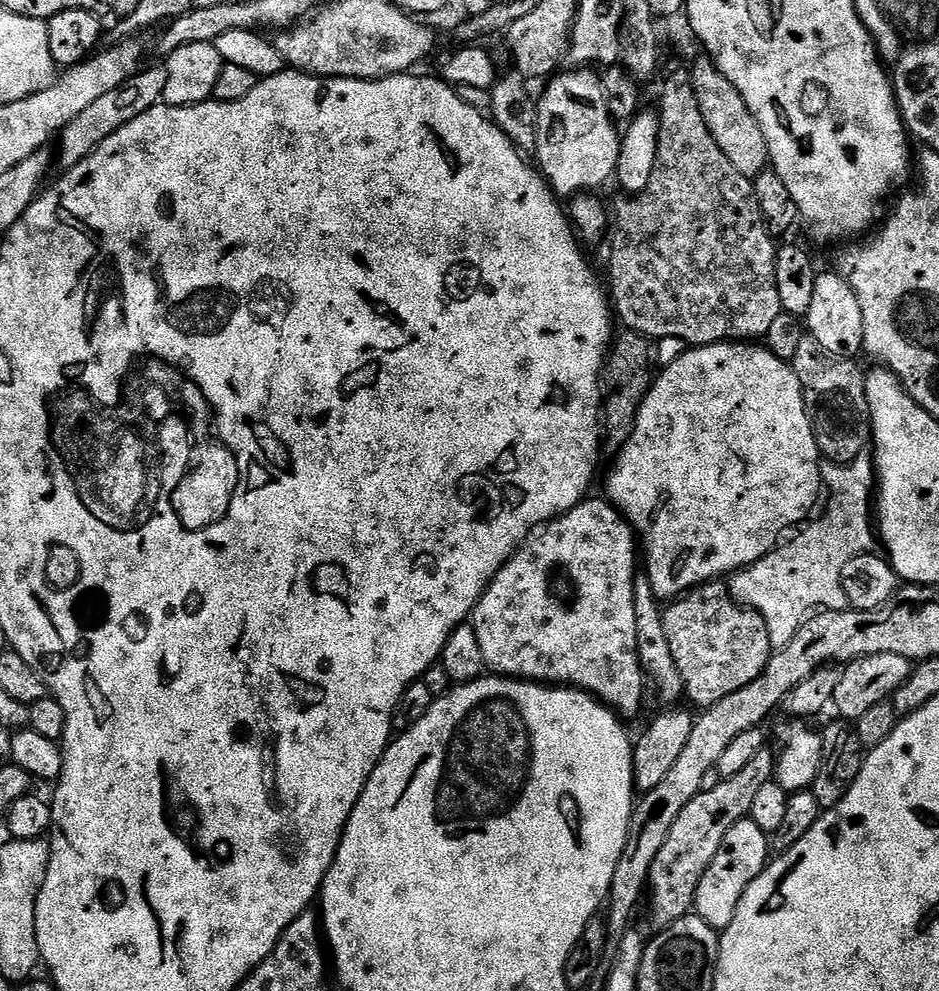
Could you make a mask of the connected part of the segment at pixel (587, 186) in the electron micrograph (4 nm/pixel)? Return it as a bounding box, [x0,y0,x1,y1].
[534,66,622,198]

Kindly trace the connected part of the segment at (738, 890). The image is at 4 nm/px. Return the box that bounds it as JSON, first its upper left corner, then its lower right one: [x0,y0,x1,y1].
[695,820,770,930]

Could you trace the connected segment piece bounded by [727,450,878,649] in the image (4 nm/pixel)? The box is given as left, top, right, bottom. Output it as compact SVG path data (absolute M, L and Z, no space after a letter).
M866 450L858 454L858 458L845 464L821 463L820 479L823 491L826 493L826 500L828 496L828 505L825 506L824 513L820 517L817 515L811 522L805 523L795 533L797 536L793 540L785 539L758 562L751 564L749 568L741 568L739 572L731 573L727 581L728 591L738 603L762 614L766 622L766 630L770 630L770 642L773 649L784 648L790 642L790 638L798 634L800 625L804 623L809 614L817 610L845 611L848 608L848 599L846 590L842 590L842 566L846 566L850 558L863 556L873 551L874 489L878 484L873 453Z

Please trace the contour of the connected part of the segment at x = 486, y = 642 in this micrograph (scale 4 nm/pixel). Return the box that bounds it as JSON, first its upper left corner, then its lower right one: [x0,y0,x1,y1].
[470,499,646,718]

